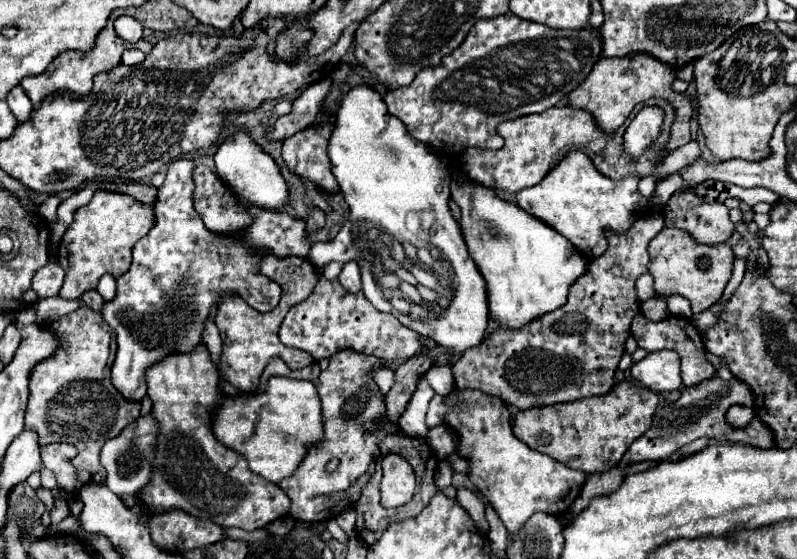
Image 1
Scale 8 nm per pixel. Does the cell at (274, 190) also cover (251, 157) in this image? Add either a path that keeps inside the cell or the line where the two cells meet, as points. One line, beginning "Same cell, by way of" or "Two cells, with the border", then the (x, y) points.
Same cell, by way of (270, 189)

